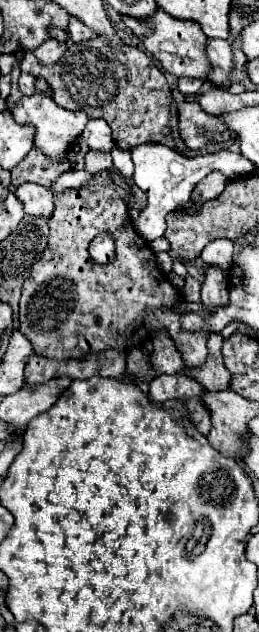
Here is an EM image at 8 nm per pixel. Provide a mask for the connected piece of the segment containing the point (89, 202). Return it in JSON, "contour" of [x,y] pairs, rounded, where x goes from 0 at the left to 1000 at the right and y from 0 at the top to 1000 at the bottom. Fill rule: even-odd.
{"contour":[[[317,294],[208,310],[208,323],[185,389],[162,399],[154,415],[131,418],[116,440],[93,443],[77,472],[77,525],[116,538],[131,560],[193,570],[317,570],[340,560],[425,551],[456,557],[502,557],[510,551],[571,541],[571,535],[595,535],[610,522],[641,522],[680,541],[680,551],[726,582],[795,576],[795,541],[811,525],[710,525],[695,519],[695,494],[664,491],[695,475],[695,459],[680,459],[656,443],[625,437],[602,405],[571,389],[579,383],[556,380],[525,367],[510,348],[494,348],[494,329],[479,326],[456,304],[402,294]],[[378,367],[425,367],[448,377],[448,415],[409,421],[355,415],[332,386],[347,386]]]}

